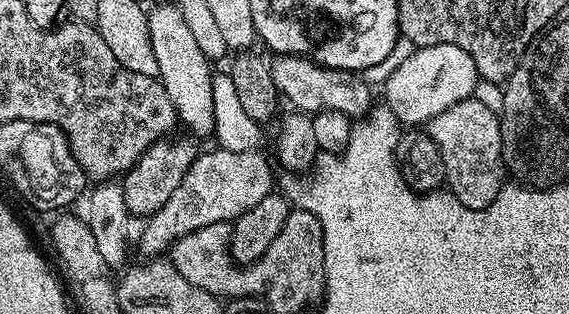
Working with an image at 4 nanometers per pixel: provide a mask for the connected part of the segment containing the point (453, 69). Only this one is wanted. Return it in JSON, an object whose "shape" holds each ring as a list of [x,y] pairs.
{"shape":[[[454,44],[421,46],[399,64],[382,85],[383,105],[397,122],[408,128],[416,128],[438,116],[438,112],[444,112],[446,108],[473,97],[477,81],[474,60],[470,60],[462,48]]]}

